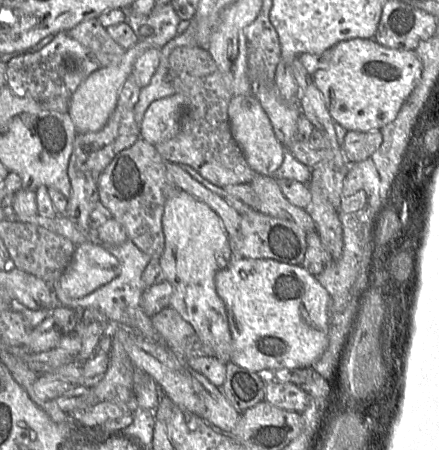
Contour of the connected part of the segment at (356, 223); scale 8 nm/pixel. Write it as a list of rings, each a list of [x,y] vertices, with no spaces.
[[[369,157],[361,162],[350,163],[348,172],[343,179],[343,186],[340,195],[340,205],[337,208],[337,214],[342,227],[342,254],[341,257],[331,262],[321,273],[316,275],[317,281],[327,291],[330,297],[329,318],[328,318],[328,345],[322,356],[312,364],[312,368],[320,374],[326,382],[331,380],[334,366],[339,353],[344,348],[347,337],[351,331],[361,293],[366,284],[366,268],[370,258],[371,226],[376,210],[381,205],[380,180],[374,162]]]

